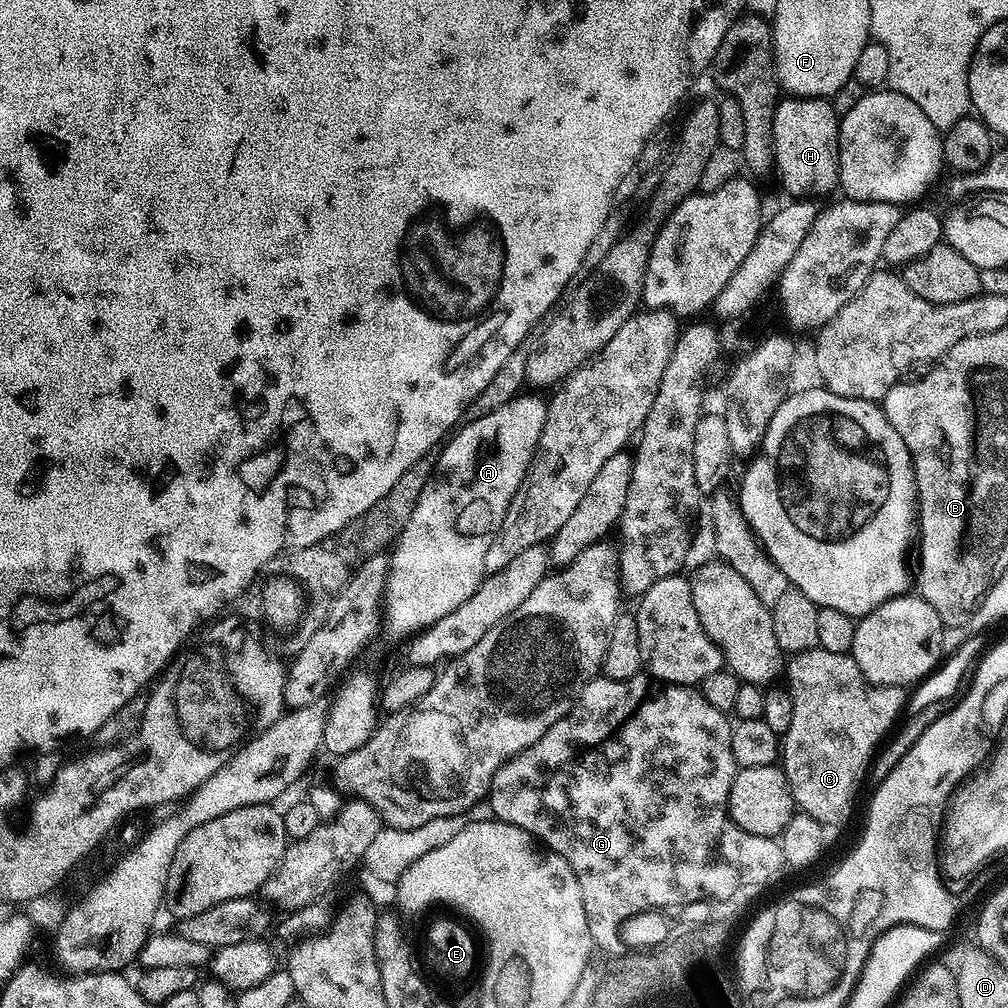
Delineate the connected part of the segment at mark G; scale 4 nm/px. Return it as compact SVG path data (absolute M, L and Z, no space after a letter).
M641 674L634 678L626 678L625 680L605 680L597 678L589 680L583 688L580 689L579 696L576 697L576 703L572 705L572 709L566 713L558 722L554 722L554 726L550 726L550 730L546 730L546 734L542 734L542 738L538 738L538 742L534 742L534 746L530 746L526 750L522 750L517 756L511 756L510 759L502 767L497 770L492 779L492 785L488 788L486 803L491 806L493 817L507 824L518 826L522 830L526 830L530 835L535 836L537 841L549 852L556 852L562 858L566 858L566 862L570 866L570 870L574 870L574 878L578 882L578 890L582 890L582 906L586 910L586 922L590 930L590 938L598 939L604 948L611 949L611 952L618 951L620 939L619 924L624 922L626 918L632 915L638 915L640 912L650 910L665 910L664 908L676 908L681 906L693 906L703 901L710 900L728 900L743 884L768 884L780 871L785 871L786 865L784 855L782 854L782 846L779 839L771 836L759 836L758 834L750 834L746 830L742 830L742 826L738 826L732 820L732 815L728 812L728 799L730 798L730 786L734 782L737 774L737 766L734 762L734 750L730 750L730 734L732 733L733 721L727 715L718 710L714 710L714 706L710 706L710 702L706 702L706 698L695 687L687 684L665 684L659 680L653 680L647 674Z

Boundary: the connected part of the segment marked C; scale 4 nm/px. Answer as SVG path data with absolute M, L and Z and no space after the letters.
M817 646L795 653L789 660L792 661L789 664L787 661L786 664L786 687L792 694L794 718L790 718L790 730L782 737L784 776L792 791L793 805L799 811L810 814L810 818L814 818L819 824L829 829L836 828L851 818L851 800L855 798L860 783L865 783L874 753L901 719L906 708L906 692L898 686L870 684L856 665L855 658L846 652L834 654Z

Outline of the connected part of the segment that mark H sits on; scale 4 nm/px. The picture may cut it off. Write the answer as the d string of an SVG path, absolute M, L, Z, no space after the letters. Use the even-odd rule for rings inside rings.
M788 96L781 99L774 110L774 165L775 175L780 175L784 188L792 198L817 198L835 189L839 178L839 158L837 140L840 132L840 120L832 109L831 99L819 96Z

